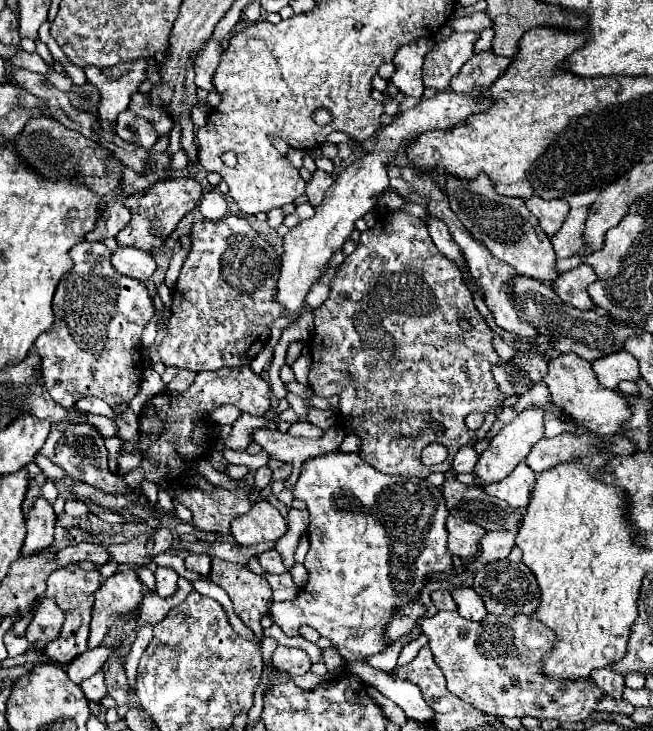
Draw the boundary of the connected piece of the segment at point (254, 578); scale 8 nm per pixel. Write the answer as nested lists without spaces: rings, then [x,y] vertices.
[[[213,558],[209,580],[229,594],[235,614],[255,632],[255,636],[263,638],[259,620],[269,612],[269,604],[273,602],[267,578],[263,574],[251,572],[247,566]]]

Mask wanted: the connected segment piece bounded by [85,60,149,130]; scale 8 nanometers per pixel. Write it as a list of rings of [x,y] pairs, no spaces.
[[[149,60],[119,63],[117,66],[107,68],[96,66],[85,68],[87,82],[91,82],[100,93],[101,104],[97,120],[105,130],[113,130],[117,114],[125,110],[125,102],[129,102],[129,96],[135,94],[139,90],[139,84],[143,84],[149,78],[147,68]]]

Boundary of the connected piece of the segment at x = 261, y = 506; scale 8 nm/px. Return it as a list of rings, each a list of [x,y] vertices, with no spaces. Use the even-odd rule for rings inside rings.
[[[259,500],[247,514],[231,522],[231,534],[240,546],[276,542],[287,532],[287,522],[275,506]]]

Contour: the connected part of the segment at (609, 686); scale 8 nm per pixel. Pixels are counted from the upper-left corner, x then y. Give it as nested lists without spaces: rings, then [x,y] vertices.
[[[611,666],[593,672],[591,680],[593,680],[595,686],[597,686],[599,690],[603,690],[605,694],[609,694],[609,696],[615,698],[615,700],[621,700],[621,694],[623,694],[623,690],[625,690],[625,678],[623,678],[623,676],[617,676],[617,674],[611,670]]]

